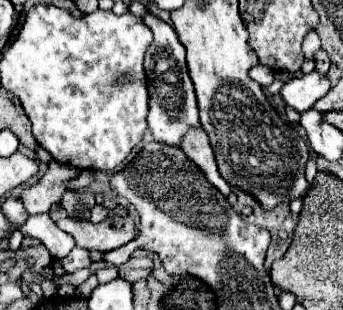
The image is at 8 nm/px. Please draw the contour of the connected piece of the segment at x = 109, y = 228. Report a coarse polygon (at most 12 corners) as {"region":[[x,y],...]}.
{"region":[[62,218],[60,230],[76,246],[110,252],[128,244],[132,222]]}

